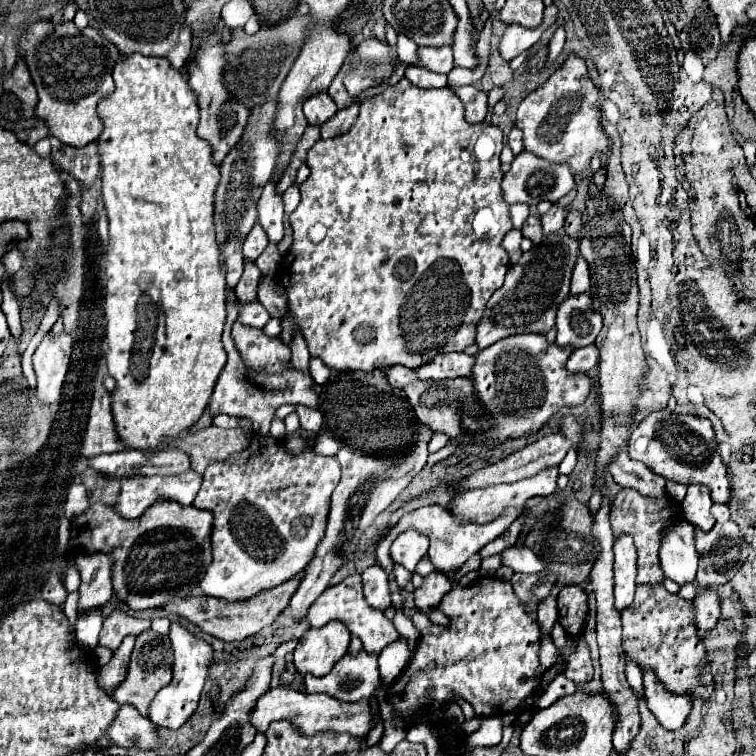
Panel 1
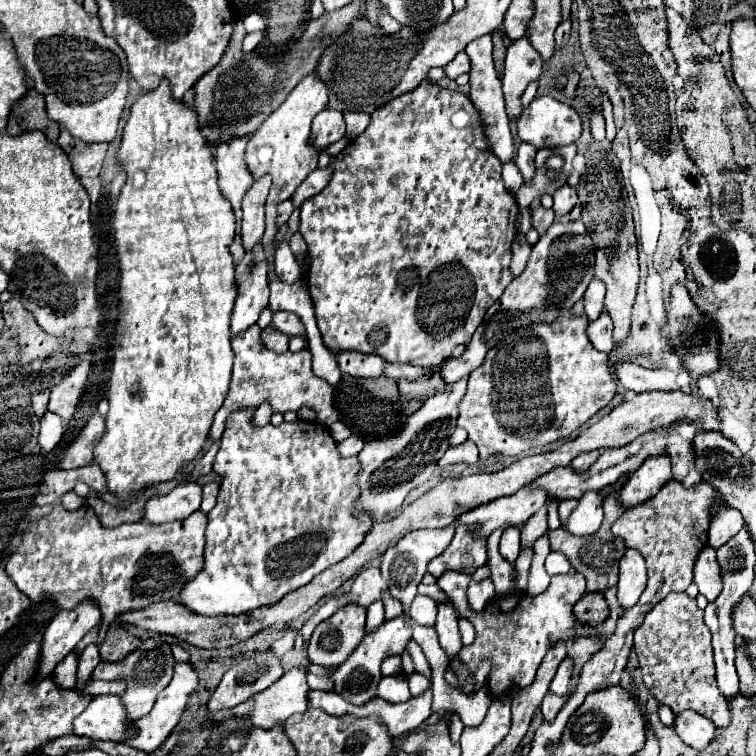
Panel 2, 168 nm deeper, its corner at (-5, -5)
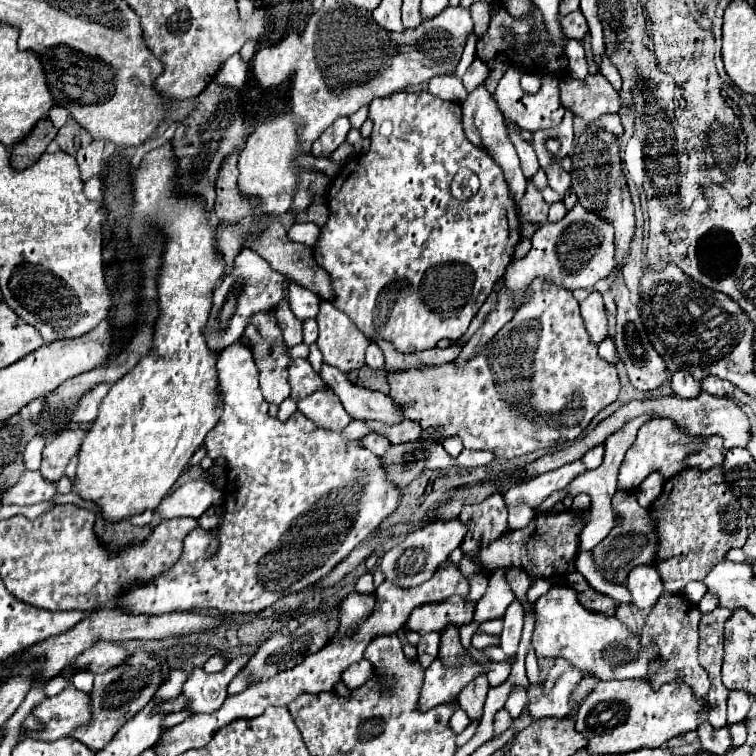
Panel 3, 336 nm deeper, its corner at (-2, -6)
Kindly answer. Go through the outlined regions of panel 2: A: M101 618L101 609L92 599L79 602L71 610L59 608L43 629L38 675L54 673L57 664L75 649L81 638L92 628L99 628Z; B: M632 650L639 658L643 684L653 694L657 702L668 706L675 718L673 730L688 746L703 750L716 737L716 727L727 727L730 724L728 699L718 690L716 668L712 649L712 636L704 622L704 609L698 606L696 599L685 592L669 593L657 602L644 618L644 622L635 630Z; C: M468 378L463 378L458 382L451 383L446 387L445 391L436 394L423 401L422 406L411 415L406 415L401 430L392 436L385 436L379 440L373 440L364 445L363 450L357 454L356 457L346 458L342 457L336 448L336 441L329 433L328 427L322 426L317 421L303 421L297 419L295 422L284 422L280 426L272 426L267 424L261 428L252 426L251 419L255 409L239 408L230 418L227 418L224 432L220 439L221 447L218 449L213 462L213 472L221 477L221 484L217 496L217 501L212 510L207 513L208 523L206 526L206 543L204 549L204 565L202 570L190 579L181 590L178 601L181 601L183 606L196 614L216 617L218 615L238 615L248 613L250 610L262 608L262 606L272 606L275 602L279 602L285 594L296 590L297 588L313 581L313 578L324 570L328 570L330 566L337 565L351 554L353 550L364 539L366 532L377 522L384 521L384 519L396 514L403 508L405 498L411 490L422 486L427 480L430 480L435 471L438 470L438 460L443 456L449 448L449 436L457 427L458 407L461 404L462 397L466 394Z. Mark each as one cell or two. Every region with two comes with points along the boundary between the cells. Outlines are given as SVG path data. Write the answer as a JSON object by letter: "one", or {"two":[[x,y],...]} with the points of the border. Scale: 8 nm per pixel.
{"A":"one","B":{"two":[[676,715],[684,709],[692,709],[704,715],[715,727]]},"C":{"two":[[356,456],[359,493],[351,502],[351,513],[356,518],[365,516],[372,524]]}}

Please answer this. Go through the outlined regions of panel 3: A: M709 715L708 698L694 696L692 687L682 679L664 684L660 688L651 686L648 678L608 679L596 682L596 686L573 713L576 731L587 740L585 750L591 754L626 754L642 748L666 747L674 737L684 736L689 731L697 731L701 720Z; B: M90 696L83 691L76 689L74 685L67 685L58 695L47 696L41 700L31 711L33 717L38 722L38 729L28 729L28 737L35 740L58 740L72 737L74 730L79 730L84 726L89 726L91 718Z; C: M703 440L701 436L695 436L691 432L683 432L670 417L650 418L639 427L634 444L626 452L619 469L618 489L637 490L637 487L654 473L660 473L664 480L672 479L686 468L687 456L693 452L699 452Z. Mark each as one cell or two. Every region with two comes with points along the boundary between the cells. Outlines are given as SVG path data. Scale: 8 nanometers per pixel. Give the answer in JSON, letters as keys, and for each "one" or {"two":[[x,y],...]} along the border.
{"A":"one","B":"one","C":"one"}

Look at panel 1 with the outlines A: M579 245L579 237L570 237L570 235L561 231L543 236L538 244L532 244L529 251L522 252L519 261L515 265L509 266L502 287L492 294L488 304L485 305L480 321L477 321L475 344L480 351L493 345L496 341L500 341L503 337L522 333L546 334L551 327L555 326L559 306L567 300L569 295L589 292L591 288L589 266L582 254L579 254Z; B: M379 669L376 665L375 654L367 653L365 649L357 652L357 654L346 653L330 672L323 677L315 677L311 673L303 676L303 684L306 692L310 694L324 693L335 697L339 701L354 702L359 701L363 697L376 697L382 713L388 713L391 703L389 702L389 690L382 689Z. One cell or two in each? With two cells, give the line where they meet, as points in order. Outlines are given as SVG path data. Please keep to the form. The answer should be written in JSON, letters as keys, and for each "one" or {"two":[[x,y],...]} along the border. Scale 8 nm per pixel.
{"A":{"two":[[579,254],[571,272],[569,289],[571,293]]},"B":"one"}

